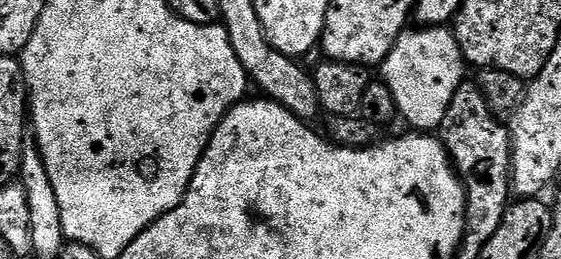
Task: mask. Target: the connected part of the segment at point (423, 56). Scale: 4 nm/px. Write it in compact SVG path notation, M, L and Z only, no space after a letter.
M443 26L409 28L382 63L382 81L394 96L399 117L405 118L413 131L436 132L450 108L450 100L454 100L454 92L458 92L466 80L464 69L464 53L451 29Z

